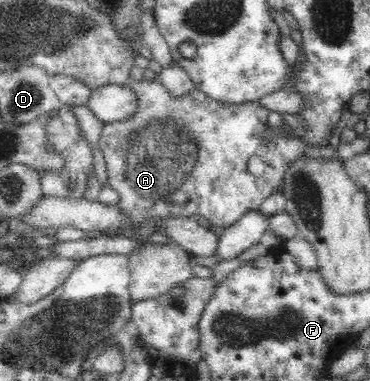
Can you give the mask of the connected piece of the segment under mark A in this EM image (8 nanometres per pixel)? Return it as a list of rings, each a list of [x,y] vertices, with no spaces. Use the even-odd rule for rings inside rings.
[[[158,79],[130,80],[127,85],[139,98],[139,111],[125,121],[105,124],[99,147],[107,165],[106,183],[119,192],[118,207],[134,223],[143,223],[155,215],[192,217],[199,213],[211,226],[225,229],[249,209],[259,209],[271,195],[281,194],[285,169],[297,155],[304,153],[306,144],[299,138],[269,131],[270,111],[258,102],[224,105],[195,88],[185,97],[172,97]],[[255,155],[265,165],[261,177],[254,177],[247,168],[247,162]]]

